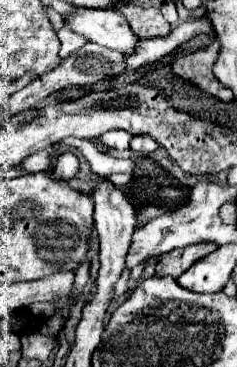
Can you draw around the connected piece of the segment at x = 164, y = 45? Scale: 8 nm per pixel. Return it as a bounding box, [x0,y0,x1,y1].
[124,19,212,69]

